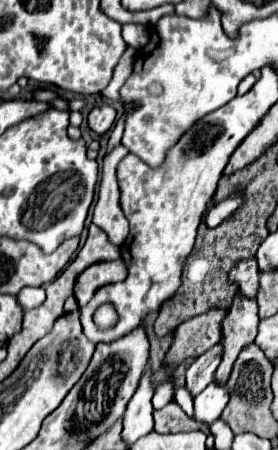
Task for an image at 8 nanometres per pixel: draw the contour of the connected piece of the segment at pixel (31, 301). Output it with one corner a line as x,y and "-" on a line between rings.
23,288
17,294
17,300
19,300
19,306
23,308
23,312
33,310
45,300
45,290
43,288

